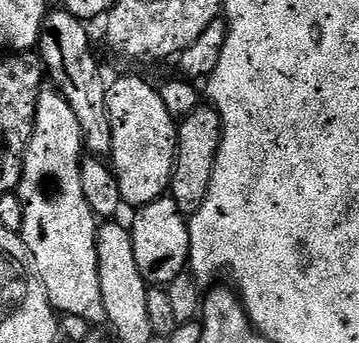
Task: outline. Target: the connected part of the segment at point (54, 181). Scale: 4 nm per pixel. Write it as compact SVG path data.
M44 90L38 95L34 133L26 148L26 160L22 164L22 183L16 194L24 206L24 226L21 230L22 241L28 246L30 257L38 268L38 279L46 287L50 303L62 314L76 314L92 326L106 320L104 294L100 290L100 270L98 269L98 230L99 221L84 198L80 183L80 170L84 159L84 145L80 122L72 114L72 106L56 90Z

